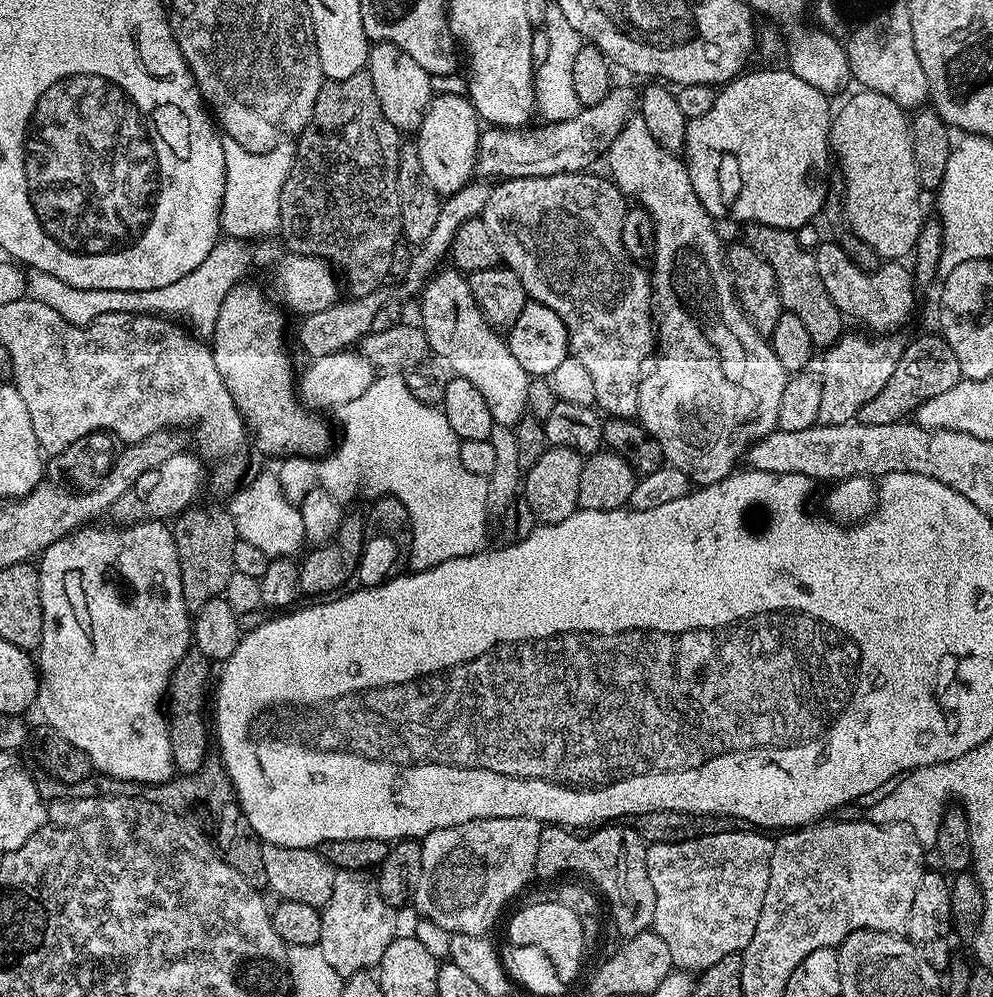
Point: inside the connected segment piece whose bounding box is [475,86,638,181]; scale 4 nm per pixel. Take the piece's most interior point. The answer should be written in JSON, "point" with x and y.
{"point":[572,145]}

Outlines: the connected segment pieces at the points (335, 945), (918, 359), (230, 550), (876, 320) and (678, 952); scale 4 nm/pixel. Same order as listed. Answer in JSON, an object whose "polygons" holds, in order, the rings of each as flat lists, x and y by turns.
{"polygons":[[[346,868,337,871,334,878,334,894,321,911,322,934,320,949,326,962,338,970,341,978,353,976,356,972,375,969,380,963,386,946,396,939,397,909,391,908,378,890,378,882,371,871]],[[920,336,905,347,894,374,890,374,890,382,886,382,882,391,858,410,856,420,870,426,890,426,907,421,924,402,945,393,961,379,958,358,954,358,954,350,950,350,943,336]],[[191,506,180,513,172,528,172,537,180,555,182,574,182,598,189,613,194,614,206,602,216,596,223,596,234,566,234,542,238,539,232,515,227,507,197,508]],[[821,243,815,249,818,278,822,278,822,286,826,286,826,294,838,306,845,317,853,316,861,320,868,329,876,334,892,334,907,322,916,308,916,288,914,276,900,262,884,262,877,272,863,272,848,257,848,252,840,244]],[[741,830,696,836,690,842,648,845,646,870,650,874,650,886,654,886,656,903,652,928,658,938,666,942,672,963,677,969,699,974,714,966,714,962,726,958,726,954,743,953,750,938,754,938,758,914,762,914,762,902,766,902,766,886,770,886,773,843,773,837,763,831]]]}

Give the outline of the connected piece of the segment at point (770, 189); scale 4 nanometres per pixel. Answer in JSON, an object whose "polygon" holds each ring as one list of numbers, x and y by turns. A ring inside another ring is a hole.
{"polygon":[[764,68,761,72,748,70,737,76,736,79,729,80,717,91,714,106,710,106,710,110,706,110,702,118,688,121,682,156,688,165,690,182,694,186,694,194,698,194,698,202,702,202,705,210,717,221,737,220,737,225,740,226,761,224,762,226,797,230,813,223,817,219,815,216,824,208,824,199,828,196,828,160,830,164,830,129,833,118,830,108,828,112,829,97,823,92,814,90,814,86,810,86,807,82,802,82,802,78,798,78,791,70,781,68]]}

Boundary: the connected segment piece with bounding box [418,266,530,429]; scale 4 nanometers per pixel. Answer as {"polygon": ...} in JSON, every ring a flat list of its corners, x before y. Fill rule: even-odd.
{"polygon":[[451,266,441,267,424,285,418,303,418,320,428,339,429,349,433,353,436,351,441,356,439,359,455,375,466,378,466,382,472,383,482,393,495,427,515,429,528,412,530,377,526,370,522,370,514,354,510,354,507,339,489,324,478,302,474,302,467,275]]}

